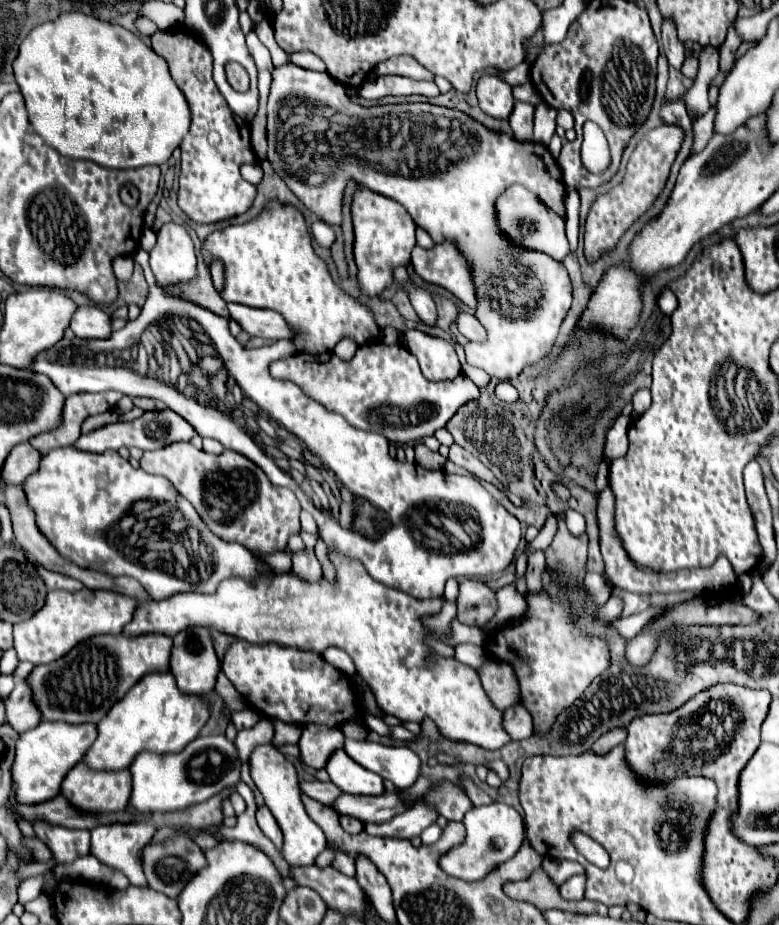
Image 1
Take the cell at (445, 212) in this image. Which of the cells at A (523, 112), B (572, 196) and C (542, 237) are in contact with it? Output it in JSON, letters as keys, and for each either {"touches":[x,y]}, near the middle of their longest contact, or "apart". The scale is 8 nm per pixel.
{"A":{"touches":[520,139]},"B":{"touches":[564,200]},"C":{"touches":[509,235]}}

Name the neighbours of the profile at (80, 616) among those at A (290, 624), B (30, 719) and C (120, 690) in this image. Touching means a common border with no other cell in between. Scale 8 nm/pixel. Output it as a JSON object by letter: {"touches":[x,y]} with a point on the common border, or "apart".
{"A":{"touches":[131,619]},"B":{"touches":[28,662]},"C":{"touches":[75,645]}}

